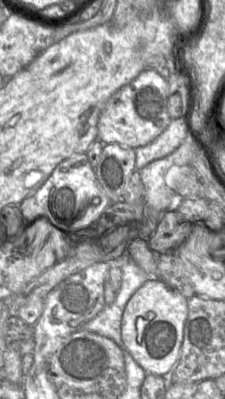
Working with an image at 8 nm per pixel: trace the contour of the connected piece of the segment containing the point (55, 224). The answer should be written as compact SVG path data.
M85 153L74 154L60 162L42 187L19 206L23 224L54 229L89 226L111 203L100 193L93 168Z

